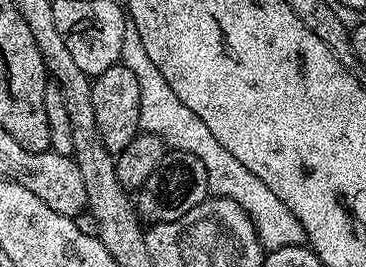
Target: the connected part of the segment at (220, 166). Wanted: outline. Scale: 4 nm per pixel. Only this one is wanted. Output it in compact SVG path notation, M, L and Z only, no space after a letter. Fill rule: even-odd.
M127 26L124 30L121 63L127 64L140 82L138 126L141 131L156 134L166 143L167 149L196 154L196 158L204 162L210 192L241 206L250 216L250 221L258 231L258 239L267 249L306 244L304 226L300 226L296 214L292 214L292 210L288 210L288 206L284 206L284 202L280 202L280 198L276 198L276 194L272 194L272 190L268 190L268 186L264 186L264 182L260 182L260 178L256 178L256 174L252 174L248 166L232 158L232 154L228 154L228 150L224 150L220 142L216 142L212 130L208 130L208 126L204 126L204 122L200 122L200 118L196 118L196 114L192 114L192 110L188 110L188 106L184 106L184 102L180 102L176 94L172 94L172 86L164 82L164 74L160 74L152 58L148 58L140 42L140 34L133 26Z

